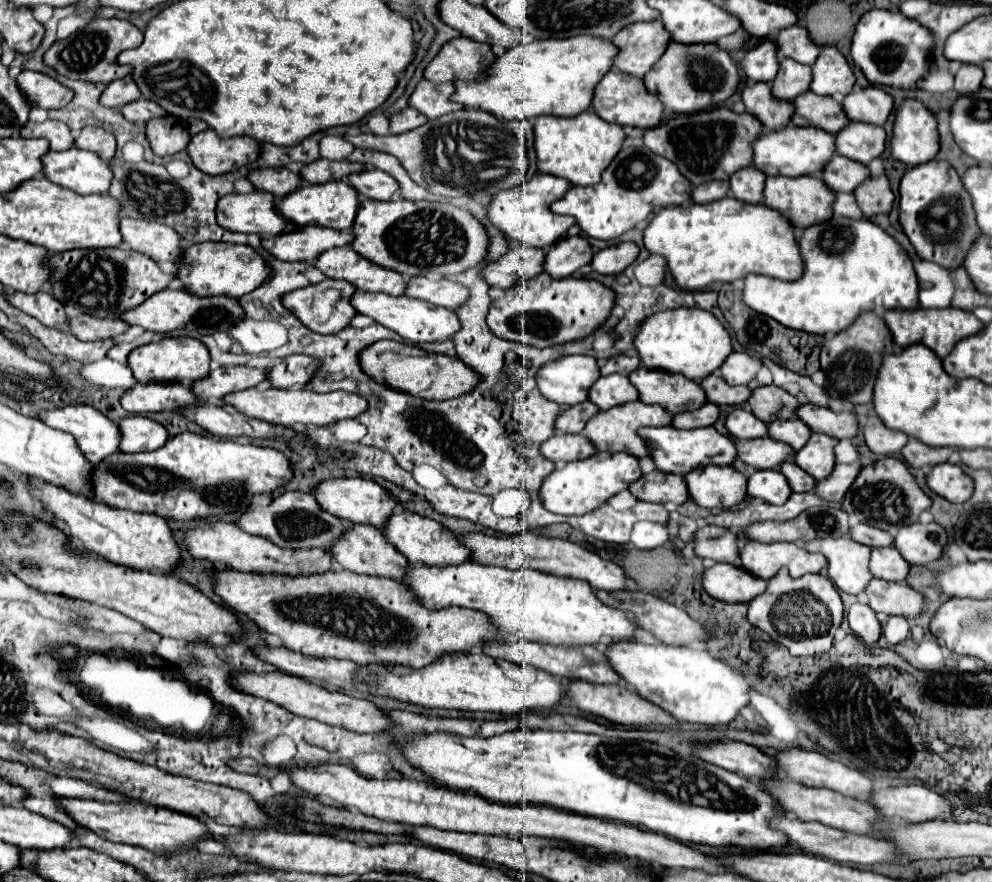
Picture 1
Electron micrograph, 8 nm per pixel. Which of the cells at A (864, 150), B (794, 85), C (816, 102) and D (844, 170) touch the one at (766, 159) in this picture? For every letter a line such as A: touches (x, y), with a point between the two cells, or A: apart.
A: touches (834, 143)
B: apart
C: touches (813, 127)
D: touches (826, 163)

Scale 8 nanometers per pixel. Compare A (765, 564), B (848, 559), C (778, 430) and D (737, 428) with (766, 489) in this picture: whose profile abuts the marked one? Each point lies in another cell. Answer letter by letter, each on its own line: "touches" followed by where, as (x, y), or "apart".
A: apart
B: apart
C: apart
D: apart

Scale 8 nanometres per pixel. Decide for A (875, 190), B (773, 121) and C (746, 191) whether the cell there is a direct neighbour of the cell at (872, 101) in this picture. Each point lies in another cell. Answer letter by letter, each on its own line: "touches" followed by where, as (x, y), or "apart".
A: apart
B: apart
C: apart

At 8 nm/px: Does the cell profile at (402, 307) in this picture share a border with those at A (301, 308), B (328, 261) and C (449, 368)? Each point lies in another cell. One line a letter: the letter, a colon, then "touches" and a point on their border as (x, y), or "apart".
A: touches (350, 303)
B: touches (380, 292)
C: touches (410, 342)

